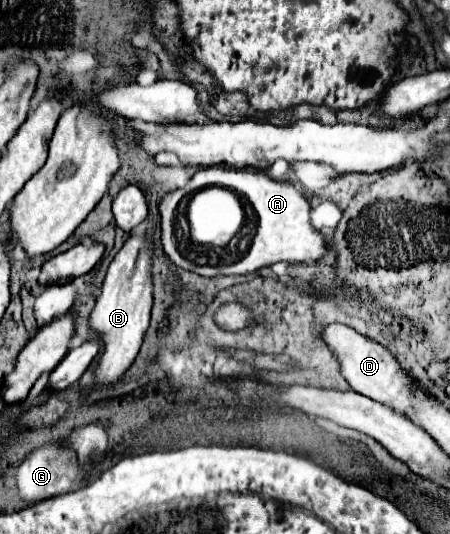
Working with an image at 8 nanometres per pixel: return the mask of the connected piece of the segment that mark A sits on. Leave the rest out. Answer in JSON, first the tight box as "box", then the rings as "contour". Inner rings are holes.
{"box":[160,167,328,277],"contour":[[[204,167],[196,173],[184,189],[176,189],[168,193],[160,201],[160,217],[162,217],[162,247],[166,255],[182,269],[194,271],[204,277],[216,275],[234,275],[234,273],[256,273],[262,267],[270,267],[272,263],[286,261],[286,263],[316,263],[320,261],[328,247],[324,235],[310,223],[310,201],[304,193],[294,187],[290,181],[274,181],[262,171],[246,171],[246,169],[232,169],[232,167]],[[208,185],[224,185],[234,193],[240,193],[252,209],[254,221],[252,227],[240,229],[236,237],[224,249],[212,249],[212,245],[192,243],[188,237],[186,227],[178,227],[176,221],[176,207],[184,195],[190,193],[190,187],[208,187]],[[220,269],[220,273],[218,273]]]}

